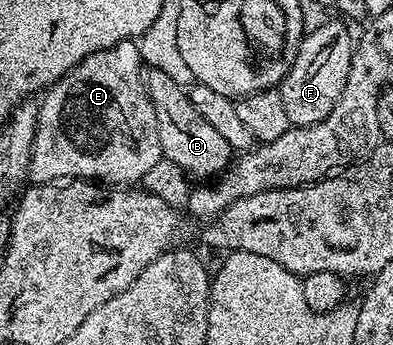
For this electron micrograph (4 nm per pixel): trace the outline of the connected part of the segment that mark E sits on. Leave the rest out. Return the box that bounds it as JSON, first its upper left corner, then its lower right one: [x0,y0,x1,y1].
[28,40,162,185]

